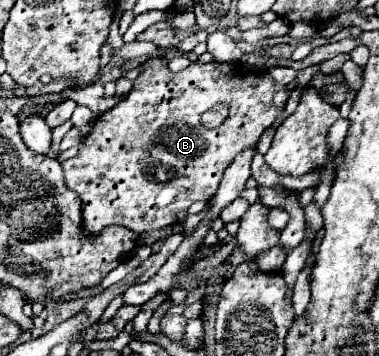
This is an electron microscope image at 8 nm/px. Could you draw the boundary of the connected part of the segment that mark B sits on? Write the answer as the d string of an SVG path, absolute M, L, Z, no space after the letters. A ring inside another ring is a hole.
M160 54L150 56L142 64L142 72L138 74L130 94L114 108L98 116L78 154L61 163L64 184L74 190L82 200L82 218L86 224L86 234L96 236L112 224L124 226L136 234L144 234L150 230L160 230L164 226L184 222L186 212L194 202L208 202L216 194L220 178L234 160L234 156L258 142L262 132L274 124L278 112L286 106L288 98L288 86L276 84L266 72L248 70L246 66L236 62L192 62L188 68L174 74L168 70L168 64ZM218 102L230 104L230 114L222 126L208 130L200 124L200 116L206 108L212 108Z

